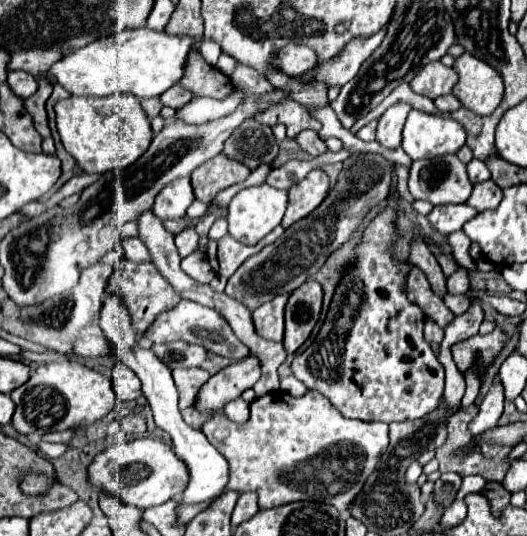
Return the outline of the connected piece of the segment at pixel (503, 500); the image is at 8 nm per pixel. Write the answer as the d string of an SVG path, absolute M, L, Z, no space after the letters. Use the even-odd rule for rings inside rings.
M490 484L484 486L484 490L480 492L484 498L488 498L490 502L490 510L492 514L498 518L502 514L502 510L510 504L510 494L504 488L490 488Z

